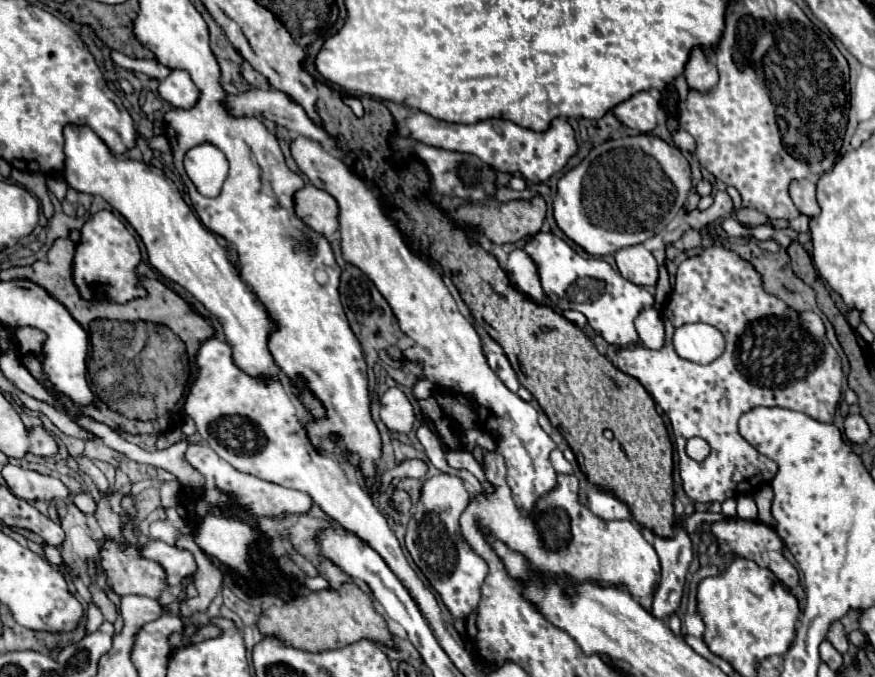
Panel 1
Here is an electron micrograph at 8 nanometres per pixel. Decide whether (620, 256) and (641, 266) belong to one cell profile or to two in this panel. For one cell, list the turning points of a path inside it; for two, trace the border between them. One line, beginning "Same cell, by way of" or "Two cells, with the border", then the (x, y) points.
Same cell, by way of (631, 265)

